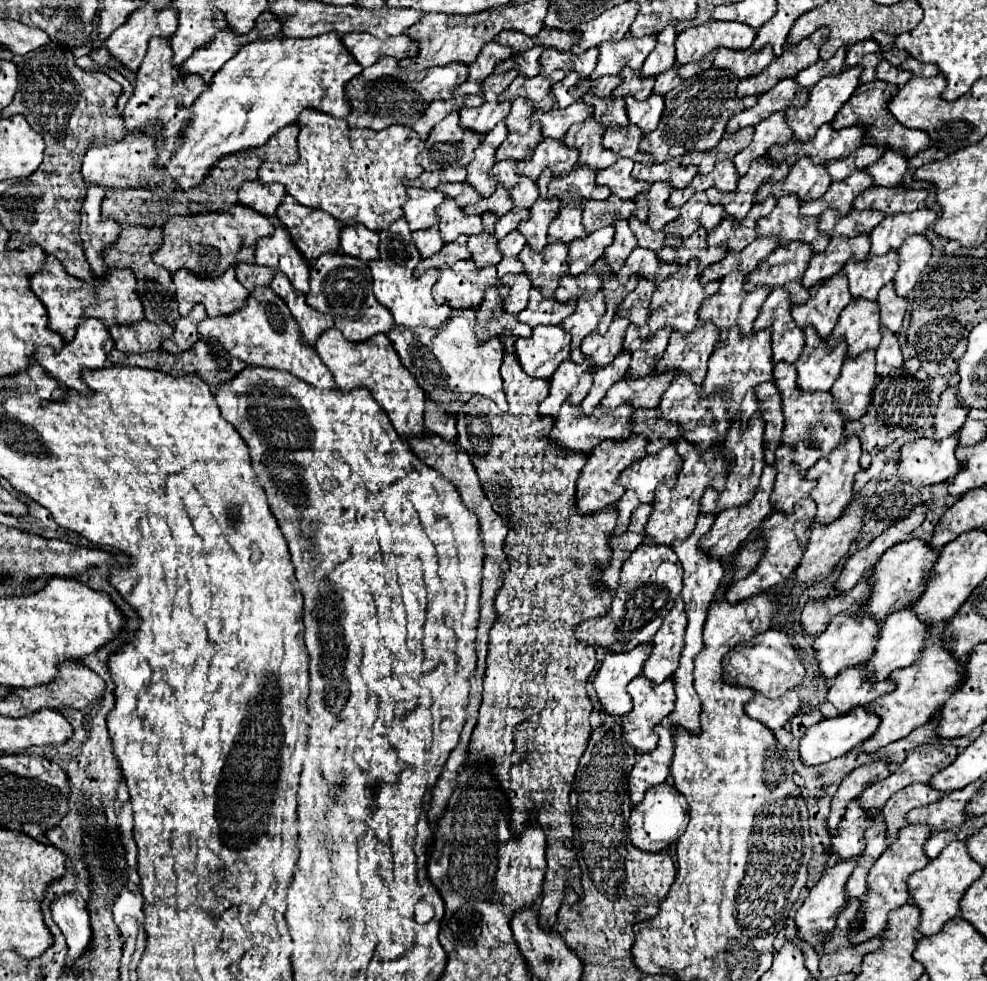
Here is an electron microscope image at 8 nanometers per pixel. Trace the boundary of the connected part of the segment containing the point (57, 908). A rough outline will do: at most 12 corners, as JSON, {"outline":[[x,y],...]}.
{"outline":[[80,891],[52,903],[52,919],[74,963],[92,943],[90,913]]}

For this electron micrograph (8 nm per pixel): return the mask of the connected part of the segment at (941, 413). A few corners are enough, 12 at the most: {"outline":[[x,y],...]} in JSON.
{"outline":[[958,385],[940,397],[934,415],[934,437],[958,433],[968,407],[960,405]]}

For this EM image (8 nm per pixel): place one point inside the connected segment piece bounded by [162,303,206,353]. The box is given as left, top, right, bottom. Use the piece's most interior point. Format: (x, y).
(185, 332)

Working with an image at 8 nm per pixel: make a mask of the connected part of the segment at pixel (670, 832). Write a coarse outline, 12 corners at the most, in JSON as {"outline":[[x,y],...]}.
{"outline":[[662,783],[632,809],[630,839],[662,851],[689,822],[688,804]]}

